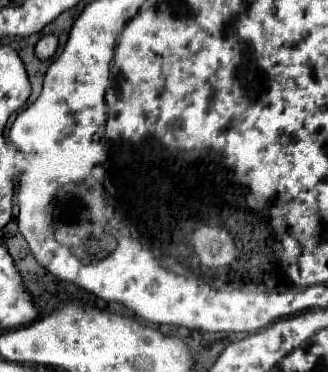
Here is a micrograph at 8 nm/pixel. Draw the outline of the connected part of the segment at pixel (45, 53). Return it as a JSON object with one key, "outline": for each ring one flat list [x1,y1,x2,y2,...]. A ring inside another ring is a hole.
{"outline":[[45,35,45,37,41,37,39,39,39,43,35,45,35,55,41,59,41,61,45,61,45,59,49,59,49,57,53,57,53,53,57,51,57,37,55,35]]}

